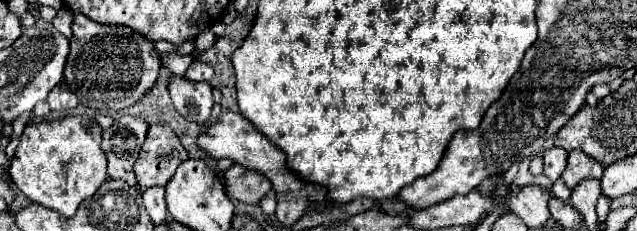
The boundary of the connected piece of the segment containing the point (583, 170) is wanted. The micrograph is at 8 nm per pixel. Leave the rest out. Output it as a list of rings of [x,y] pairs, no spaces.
[[[576,149],[576,151],[568,153],[568,165],[566,165],[566,169],[564,169],[564,173],[562,173],[560,179],[570,189],[574,189],[578,185],[578,181],[582,181],[584,177],[596,177],[596,179],[600,179],[602,171],[604,171],[604,167],[598,161],[594,161],[592,157],[588,157],[580,149]]]

